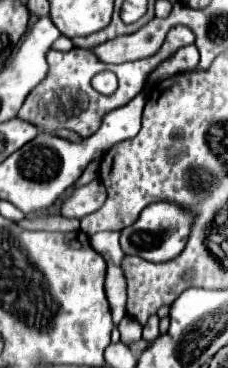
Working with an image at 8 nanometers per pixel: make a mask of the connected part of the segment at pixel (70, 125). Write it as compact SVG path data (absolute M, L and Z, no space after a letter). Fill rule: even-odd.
M174 27L168 31L164 45L158 49L156 55L148 57L148 59L140 59L140 61L132 61L132 63L122 63L122 65L110 65L100 61L94 51L88 49L70 49L70 51L48 51L48 75L44 77L44 81L40 81L40 85L36 85L36 89L32 89L32 93L26 97L18 117L36 125L42 131L52 133L54 129L70 129L76 131L80 137L90 137L100 129L102 117L106 113L110 113L112 109L118 109L122 105L126 105L128 101L132 101L142 87L146 85L146 79L150 75L152 69L158 67L158 63L162 63L164 59L168 59L172 53L176 53L180 47L184 45L192 45L194 43L194 35L188 27ZM100 71L112 71L118 77L120 87L116 89L116 93L112 95L100 95L98 91L92 89L90 79L100 73Z

